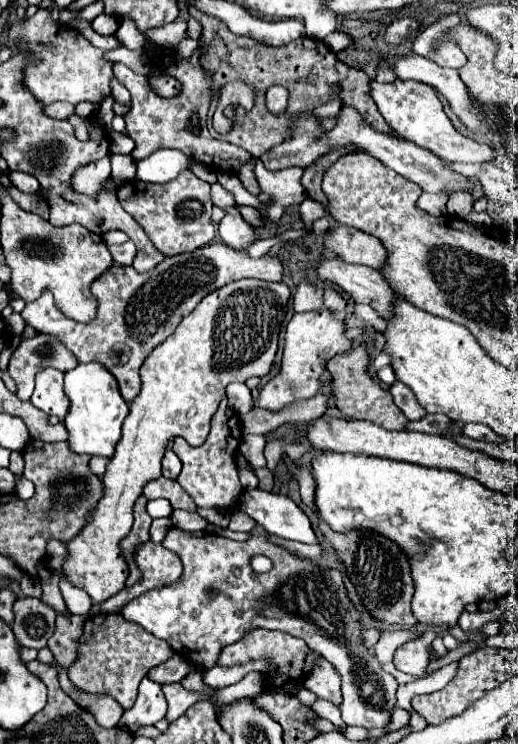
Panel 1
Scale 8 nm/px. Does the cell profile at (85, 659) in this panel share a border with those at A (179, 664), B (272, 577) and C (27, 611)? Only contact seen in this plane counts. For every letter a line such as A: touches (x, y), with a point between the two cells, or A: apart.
A: touches (160, 663)
B: touches (148, 631)
C: apart

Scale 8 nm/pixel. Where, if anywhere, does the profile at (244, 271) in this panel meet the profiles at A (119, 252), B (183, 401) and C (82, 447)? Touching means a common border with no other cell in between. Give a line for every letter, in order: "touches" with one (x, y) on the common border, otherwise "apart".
A: touches (123, 265)
B: touches (187, 315)
C: touches (112, 375)

